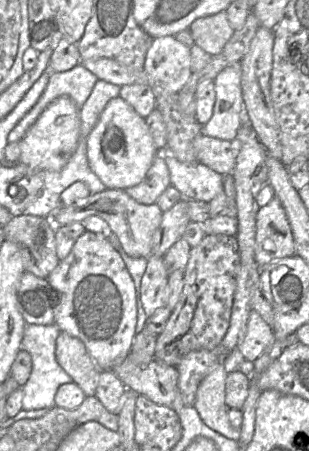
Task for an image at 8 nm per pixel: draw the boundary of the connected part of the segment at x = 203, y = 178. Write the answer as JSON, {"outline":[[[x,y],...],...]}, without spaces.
{"outline":[[[164,151],[166,164],[170,173],[171,186],[174,186],[182,195],[182,199],[192,199],[210,203],[220,192],[224,191],[223,178],[227,175],[219,174],[202,163],[183,163]]]}

